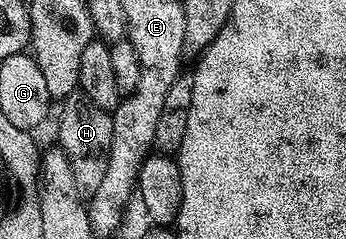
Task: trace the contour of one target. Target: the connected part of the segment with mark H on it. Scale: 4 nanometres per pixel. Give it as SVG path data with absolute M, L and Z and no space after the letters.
M76 90L61 104L62 116L58 119L58 137L62 151L72 165L72 177L76 177L76 189L84 197L92 196L104 181L108 169L108 157L112 149L114 121L111 112L100 109L83 91Z

